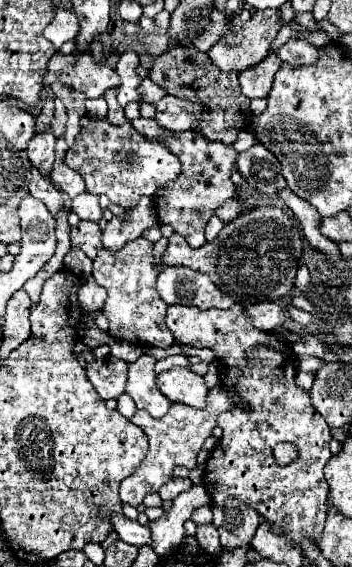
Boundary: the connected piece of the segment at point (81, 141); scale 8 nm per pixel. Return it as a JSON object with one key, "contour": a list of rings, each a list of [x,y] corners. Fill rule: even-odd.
{"contour":[[[83,117],[81,133],[67,151],[65,165],[75,169],[83,177],[89,193],[103,193],[111,203],[117,203],[123,209],[137,205],[141,195],[153,195],[161,187],[165,187],[165,183],[181,175],[181,163],[177,155],[163,147],[163,143],[145,139],[145,135],[133,131],[129,119],[125,119],[123,125],[113,125],[107,119],[93,121],[89,117]]]}

